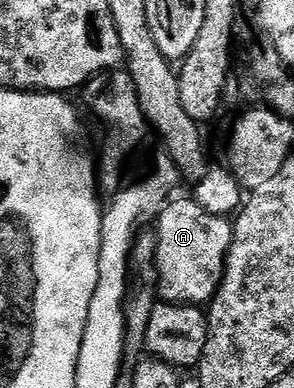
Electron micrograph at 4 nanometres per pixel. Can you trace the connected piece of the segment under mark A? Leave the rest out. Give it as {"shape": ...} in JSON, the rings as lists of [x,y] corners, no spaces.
{"shape":[[[170,199],[156,217],[157,234],[157,295],[166,304],[192,304],[205,306],[212,301],[219,290],[221,279],[225,273],[225,259],[233,241],[233,220],[227,216],[207,214],[196,199]]]}

